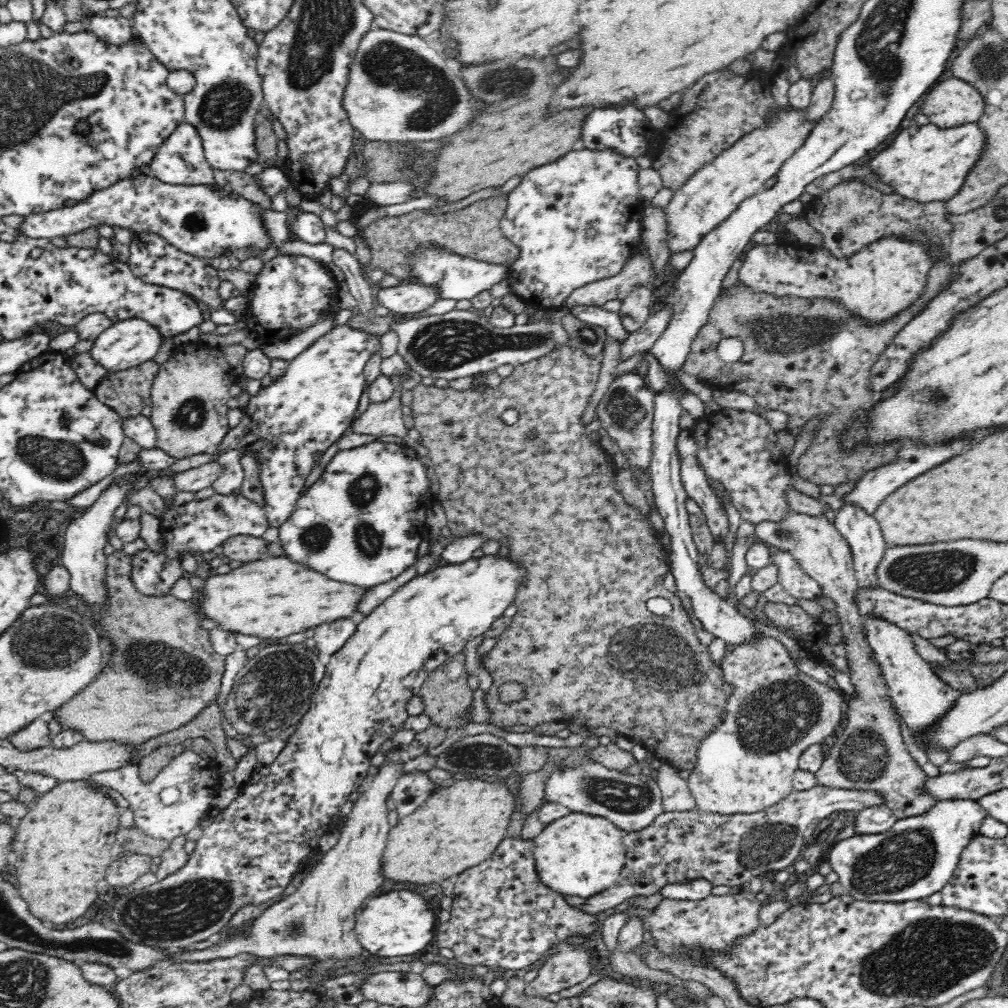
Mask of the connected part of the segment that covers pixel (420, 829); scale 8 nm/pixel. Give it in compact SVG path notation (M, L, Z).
M464 779L455 781L452 786L435 790L430 798L412 814L402 817L396 826L389 830L388 846L384 850L382 874L394 882L414 882L418 886L430 882L442 883L455 877L467 868L484 862L496 850L500 841L506 836L506 828L514 814L516 798L506 787L504 781L497 779Z

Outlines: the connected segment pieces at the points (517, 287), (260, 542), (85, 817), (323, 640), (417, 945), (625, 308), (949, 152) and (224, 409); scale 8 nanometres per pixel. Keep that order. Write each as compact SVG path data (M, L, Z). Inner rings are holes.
M585 148L582 150L573 150L564 154L555 161L542 166L533 168L522 176L520 183L507 194L507 208L500 222L500 229L504 236L520 250L520 258L511 265L508 286L510 291L517 295L527 306L533 306L534 309L552 309L560 308L566 302L566 298L572 294L573 290L603 278L616 276L625 263L637 253L642 241L642 218L644 203L639 193L639 175L640 166L636 159L630 156L624 156L618 151L612 149L592 150Z
M237 535L226 540L221 545L220 550L223 552L224 556L228 556L231 560L249 563L270 557L268 545L269 543L266 542L264 538Z
M91 780L59 782L54 788L40 794L26 815L18 820L18 826L11 846L16 862L18 893L28 902L32 916L36 916L47 925L66 924L82 916L92 902L98 898L96 884L104 878L106 866L112 862L112 846L116 844L116 830L122 811L114 799L103 793L100 785Z
M350 618L330 622L330 624L316 628L316 634L314 634L315 649L322 664L328 664L332 654L344 646L344 643L355 633L356 629L356 624Z
M394 890L382 896L368 900L368 904L356 914L355 933L360 945L372 956L390 958L408 956L428 950L436 930L436 918L432 910L428 910L420 891Z
M636 286L624 300L621 300L619 315L628 334L638 330L653 313L652 288Z
M978 122L960 125L960 128L936 128L934 124L928 123L920 126L918 130L914 130L914 126L900 130L896 138L884 150L876 152L868 160L867 167L879 178L880 182L892 184L894 192L904 198L920 203L945 202L960 190L960 186L966 180L966 172L974 168L976 160L982 154L982 148L984 148L984 134L978 128Z
M196 342L196 352L188 352L188 348L184 348L184 352L177 353L175 355L172 354L172 356L163 364L160 365L159 371L156 373L156 376L154 377L152 388L151 388L151 416L150 421L152 421L152 425L154 425L154 428L156 429L156 448L160 448L168 455L174 456L177 460L186 458L186 456L192 456L193 454L202 454L202 453L210 453L214 457L217 453L217 449L219 448L219 444L222 442L222 439L224 436L226 436L227 432L230 430L230 427L228 427L228 417L226 417L226 414L228 414L228 400L230 400L230 386L232 386L234 382L233 379L233 373L230 365L228 365L228 362L226 361L226 358L224 357L224 354L222 351L218 348L208 348L204 346L204 344L200 344Z

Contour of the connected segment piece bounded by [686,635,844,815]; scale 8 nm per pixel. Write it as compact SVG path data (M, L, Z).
M762 635L757 639L752 639L749 643L740 643L739 645L730 645L730 652L727 652L719 667L722 669L723 680L727 682L731 688L732 696L728 697L728 704L724 707L724 716L722 720L716 725L716 728L705 737L697 750L697 761L694 768L690 771L687 783L692 795L694 795L695 803L702 812L714 812L721 815L735 815L735 814L752 814L753 812L760 812L764 808L768 808L773 804L779 803L780 800L786 798L793 791L793 776L796 770L799 769L798 759L804 750L807 750L812 745L823 744L826 745L833 741L836 736L836 726L842 720L842 696L836 689L831 689L827 684L820 683L816 679L801 672L794 659L788 653L788 650L776 638Z

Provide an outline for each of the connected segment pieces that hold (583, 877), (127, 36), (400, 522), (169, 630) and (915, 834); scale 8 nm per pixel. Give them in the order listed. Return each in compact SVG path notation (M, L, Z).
M571 812L553 820L534 838L533 857L542 884L559 895L579 896L585 899L614 886L626 861L626 847L623 843L626 833L603 816L592 816L588 813Z
M95 14L87 17L87 30L100 40L104 40L106 45L120 47L130 43L133 36L133 26L122 16L108 18L108 16L97 16Z
M372 441L364 446L351 448L348 450L339 450L331 462L326 466L322 476L317 482L314 482L306 494L299 498L296 506L288 521L279 527L280 530L280 545L286 551L284 556L292 561L300 562L300 564L308 564L310 568L314 568L316 572L326 574L332 580L338 582L346 582L346 584L356 584L362 588L372 588L376 585L388 582L402 574L404 570L410 568L417 560L418 547L422 540L425 539L424 530L426 526L426 504L428 501L435 501L435 497L429 492L429 480L426 476L426 468L417 459L408 456L403 450L403 446L397 443L386 443L381 441Z
M114 550L107 555L105 567L103 582L108 600L95 619L105 638L111 642L111 659L88 688L46 717L56 718L63 729L76 730L89 742L111 740L136 746L183 727L216 699L225 657L214 651L208 630L200 625L202 614L193 599L184 602L173 595L146 596L138 592L131 579L131 556L121 550Z
M948 799L938 801L926 814L897 819L894 826L880 834L861 834L831 845L828 854L832 871L837 872L838 881L846 892L856 900L868 902L910 902L926 900L930 894L940 892L952 878L964 847L979 834L986 811L976 800Z

